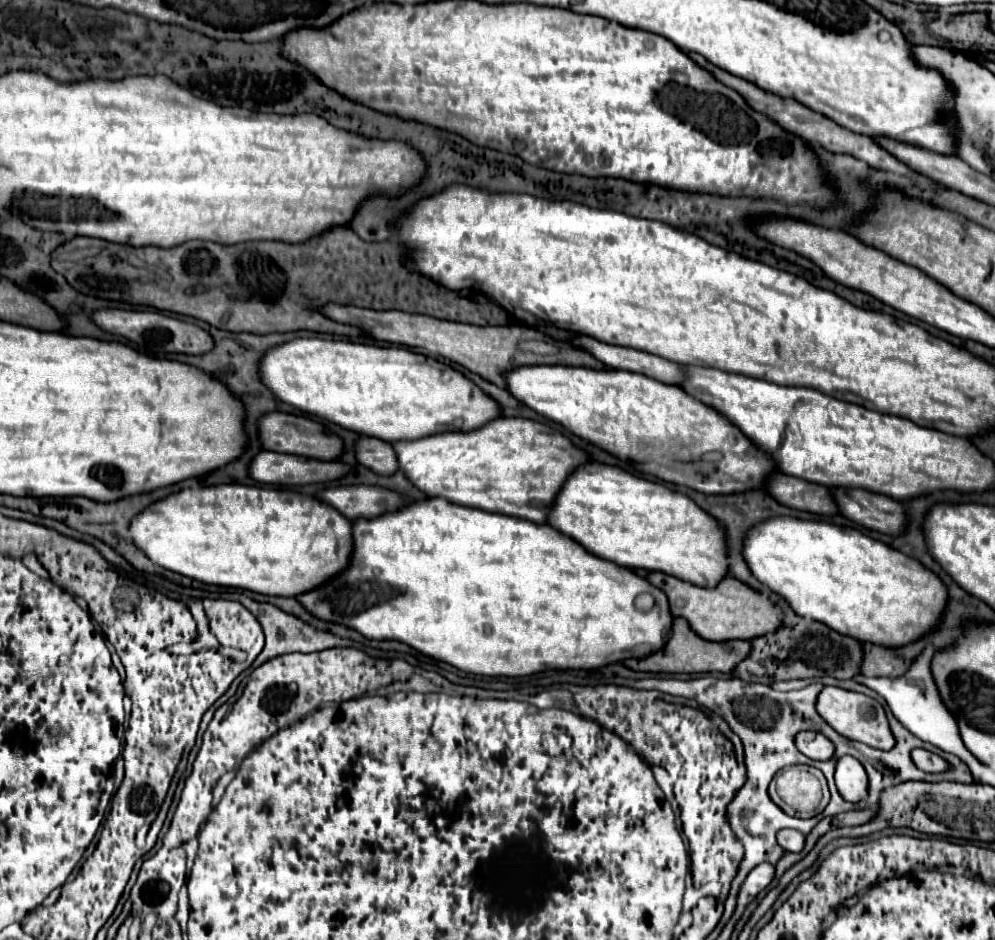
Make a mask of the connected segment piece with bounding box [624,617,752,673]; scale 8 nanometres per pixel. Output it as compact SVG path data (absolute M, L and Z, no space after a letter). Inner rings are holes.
M678 617L674 619L672 637L664 649L648 655L646 659L628 659L624 661L624 665L634 671L650 671L650 673L710 673L710 671L732 673L736 663L748 657L750 649L752 649L750 641L724 641L724 643L706 641L696 631L692 631L686 619Z

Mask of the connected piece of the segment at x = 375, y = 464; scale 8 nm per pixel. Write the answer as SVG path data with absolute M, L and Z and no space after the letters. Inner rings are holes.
M362 437L356 447L356 459L360 465L376 471L378 475L394 475L398 471L396 451L382 439Z

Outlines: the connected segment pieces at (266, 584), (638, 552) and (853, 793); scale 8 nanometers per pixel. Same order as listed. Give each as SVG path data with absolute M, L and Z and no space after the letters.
M238 483L192 487L158 501L134 517L130 537L146 557L164 569L202 583L238 587L276 597L298 597L324 585L328 579L348 569L348 559L354 549L352 521L328 503L296 491L260 489Z
M586 463L578 467L578 471L570 475L558 493L556 505L548 515L548 525L576 539L590 553L630 569L662 571L700 587L716 587L724 575L728 575L728 541L722 523L716 521L708 511L700 509L684 493L672 491L642 477L634 477L620 467L604 463Z
M852 757L838 759L836 787L838 793L850 803L860 803L862 799L868 797L868 775L864 767L860 767L858 759Z

